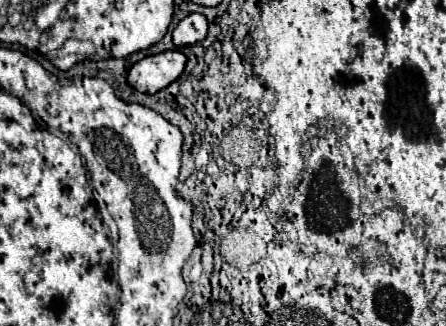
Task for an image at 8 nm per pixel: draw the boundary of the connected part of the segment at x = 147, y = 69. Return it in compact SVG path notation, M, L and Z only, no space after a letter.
M178 50L160 52L156 56L148 56L136 62L128 72L128 84L138 92L156 94L166 88L184 72L186 56Z

